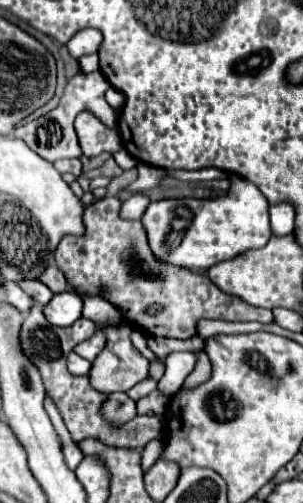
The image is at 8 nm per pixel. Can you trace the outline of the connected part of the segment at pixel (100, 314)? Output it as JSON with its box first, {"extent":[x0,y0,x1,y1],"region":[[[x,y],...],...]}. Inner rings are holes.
{"extent":[84,297,120,323],"region":[[[84,297],[84,317],[92,319],[94,323],[118,323],[120,321],[120,311],[112,307],[106,299],[98,297]]]}

